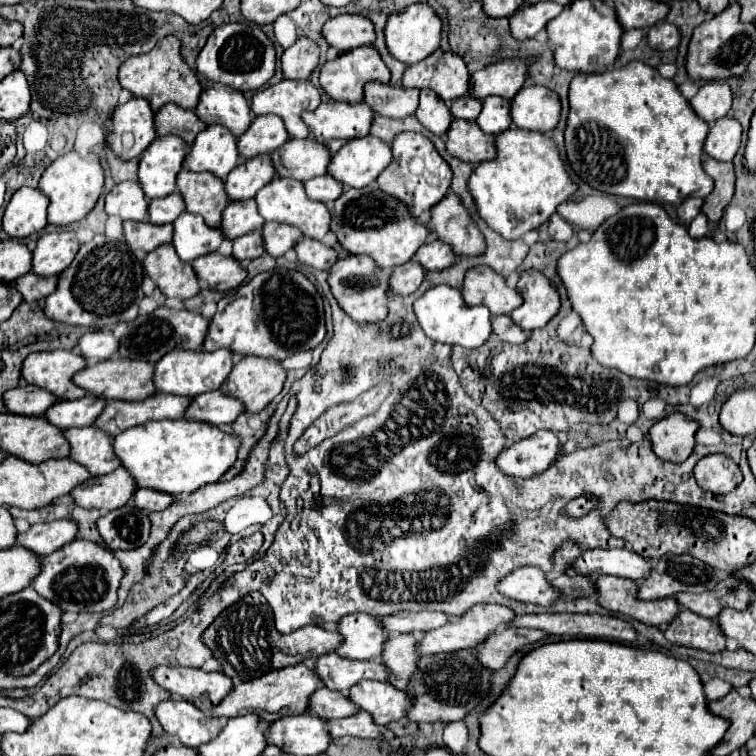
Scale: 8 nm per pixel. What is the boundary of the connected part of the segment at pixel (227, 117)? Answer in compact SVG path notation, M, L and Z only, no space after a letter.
M224 86L204 90L196 106L196 114L204 124L220 124L228 128L236 138L240 138L252 122L246 98L236 94L236 90L224 90Z

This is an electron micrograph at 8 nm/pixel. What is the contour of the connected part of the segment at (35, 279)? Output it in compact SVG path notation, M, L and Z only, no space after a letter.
M32 272L20 276L16 282L14 282L14 288L22 294L22 298L26 302L38 302L42 298L46 298L48 294L52 294L52 290L56 288L56 276L52 278L40 278Z

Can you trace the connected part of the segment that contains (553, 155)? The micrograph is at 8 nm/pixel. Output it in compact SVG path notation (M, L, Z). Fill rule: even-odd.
M510 126L508 130L496 136L494 144L496 158L490 162L480 162L474 168L474 172L468 178L468 190L474 198L480 218L504 240L518 240L526 232L536 230L540 224L544 224L556 212L556 206L576 192L576 184L570 180L566 166L556 150L556 144L542 132L524 132L520 128Z

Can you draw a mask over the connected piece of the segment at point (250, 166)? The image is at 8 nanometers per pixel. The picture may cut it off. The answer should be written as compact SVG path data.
M252 158L252 162L238 164L226 178L224 190L228 198L234 200L250 200L256 192L266 186L272 178L276 178L272 158Z

